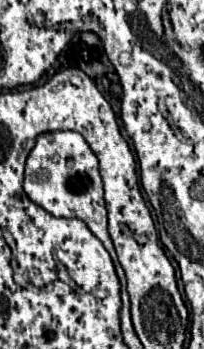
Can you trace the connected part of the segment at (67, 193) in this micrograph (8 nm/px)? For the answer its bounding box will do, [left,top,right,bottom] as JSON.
[24,130,114,258]

